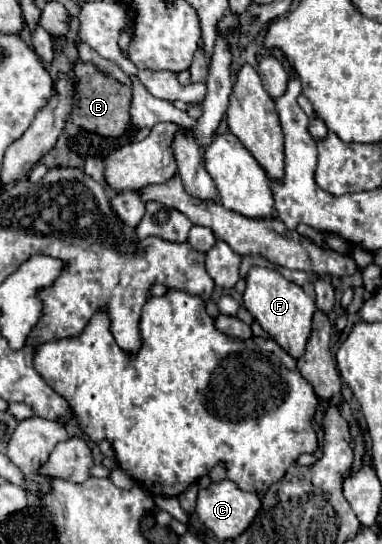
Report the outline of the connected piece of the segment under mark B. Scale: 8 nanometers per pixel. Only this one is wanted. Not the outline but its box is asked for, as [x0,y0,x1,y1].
[72,63,132,137]

